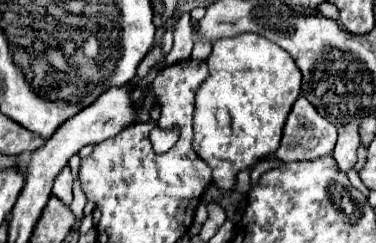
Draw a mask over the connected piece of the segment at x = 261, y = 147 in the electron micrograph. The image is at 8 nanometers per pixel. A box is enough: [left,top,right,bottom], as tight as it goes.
[194,34,300,192]

